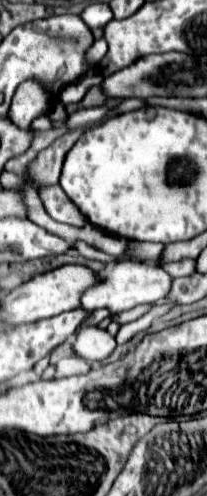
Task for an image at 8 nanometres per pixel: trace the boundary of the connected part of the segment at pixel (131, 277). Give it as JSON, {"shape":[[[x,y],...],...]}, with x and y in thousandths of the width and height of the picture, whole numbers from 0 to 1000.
{"shape":[[[594,524],[546,532],[536,540],[488,548],[498,569],[469,573],[459,581],[430,581],[401,589],[391,617],[411,625],[469,625],[469,621],[517,621],[536,633],[623,625],[662,613],[710,613],[710,609],[758,609],[797,601],[826,585],[836,560],[768,536],[768,532],[710,532],[710,528],[652,528],[652,524]]]}

